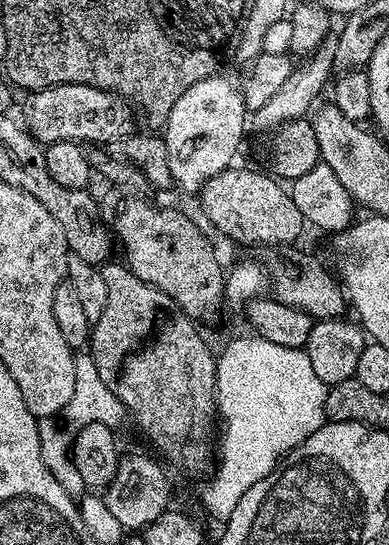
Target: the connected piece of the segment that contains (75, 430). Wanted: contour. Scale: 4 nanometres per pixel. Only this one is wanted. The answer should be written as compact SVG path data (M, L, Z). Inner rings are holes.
M77 355L74 362L74 395L70 397L70 402L61 415L39 421L38 459L46 462L46 470L50 470L54 478L58 478L58 486L62 486L71 494L75 493L75 488L78 488L78 477L72 461L73 440L82 429L90 426L90 422L102 422L106 427L116 430L123 420L126 420L126 413L122 402L109 390L106 382L102 382L98 374L98 366L94 366L91 355Z

